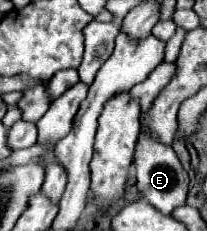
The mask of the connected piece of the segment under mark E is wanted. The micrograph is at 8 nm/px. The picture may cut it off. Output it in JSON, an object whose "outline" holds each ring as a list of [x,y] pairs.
{"outline":[[[143,134],[137,142],[135,168],[137,168],[137,188],[149,200],[151,206],[161,210],[163,214],[171,214],[177,206],[185,204],[189,176],[183,170],[183,166],[179,162],[177,154],[173,152],[173,148],[165,148],[163,144],[157,144],[147,134]]]}

